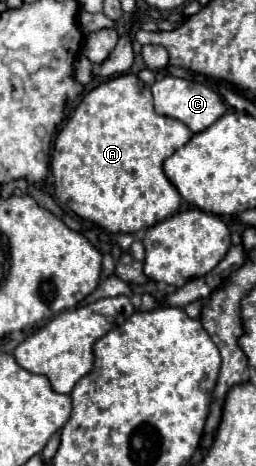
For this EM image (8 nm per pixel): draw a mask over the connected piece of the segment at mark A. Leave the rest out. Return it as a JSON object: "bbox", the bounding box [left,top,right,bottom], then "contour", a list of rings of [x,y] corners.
{"bbox":[50,74,192,232],"contour":[[[120,74],[90,90],[54,140],[50,171],[54,178],[54,192],[58,202],[84,220],[98,224],[108,232],[146,230],[160,220],[176,214],[180,208],[180,194],[162,172],[162,162],[192,138],[192,132],[174,118],[154,112],[152,92],[138,76]]]}

